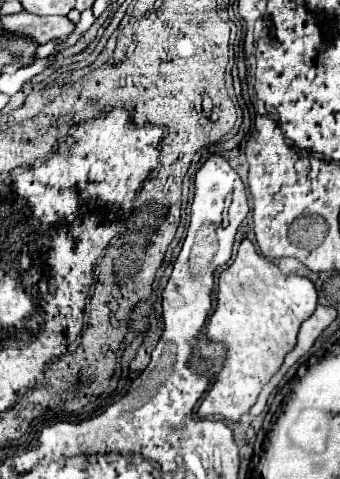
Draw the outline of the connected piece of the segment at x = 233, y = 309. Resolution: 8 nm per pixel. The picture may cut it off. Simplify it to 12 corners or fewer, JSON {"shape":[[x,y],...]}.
{"shape":[[244,239],[208,337],[228,355],[198,415],[238,421],[294,347],[314,283]]}

